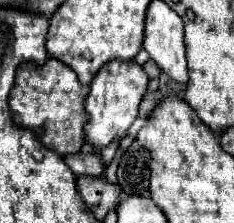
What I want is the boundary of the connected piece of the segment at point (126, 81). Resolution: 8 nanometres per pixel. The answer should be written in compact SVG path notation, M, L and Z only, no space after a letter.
M132 60L106 62L106 66L102 66L102 70L98 70L98 74L94 76L94 80L90 84L90 94L86 96L86 102L84 102L84 108L90 116L90 120L86 124L86 142L94 144L96 150L100 152L112 140L126 136L128 128L132 126L132 122L138 116L138 106L146 94L148 80L150 78L142 70L142 66L138 66Z

